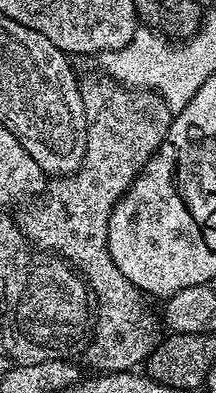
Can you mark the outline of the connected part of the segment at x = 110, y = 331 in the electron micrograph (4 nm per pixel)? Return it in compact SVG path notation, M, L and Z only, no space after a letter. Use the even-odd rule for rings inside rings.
M97 74L82 77L79 82L87 116L87 148L84 162L75 173L64 175L60 180L54 181L57 183L54 186L52 183L47 190L49 199L42 206L31 207L22 218L19 218L19 225L30 244L38 250L47 250L50 254L65 259L84 278L85 285L91 291L91 298L95 303L95 317L91 341L83 351L83 358L86 358L97 372L129 372L140 367L150 352L157 347L159 318L145 306L146 299L141 290L135 288L135 284L131 284L131 280L127 280L123 272L116 267L107 244L107 228L113 205L125 195L127 180L136 178L138 172L147 164L147 160L151 160L159 144L163 144L171 121L171 111L168 104L153 91L134 90L113 81L108 76Z

